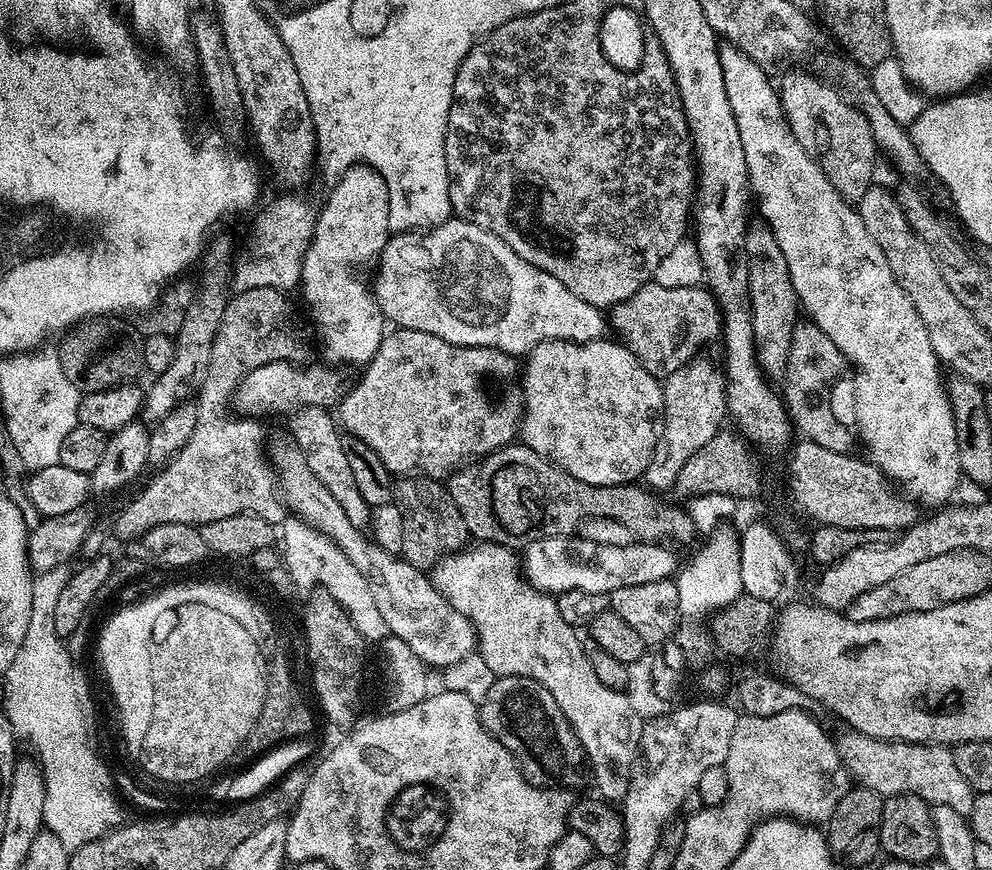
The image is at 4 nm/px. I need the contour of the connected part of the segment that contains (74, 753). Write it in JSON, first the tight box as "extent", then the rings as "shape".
{"extent":[2,566,122,850],"shape":[[[61,566],[52,572],[39,573],[32,581],[30,626],[26,626],[26,638],[22,638],[22,646],[18,654],[14,654],[14,662],[10,662],[10,670],[2,677],[2,711],[10,722],[13,736],[20,742],[28,736],[28,720],[56,720],[46,725],[40,736],[30,737],[28,744],[44,776],[43,827],[52,832],[64,848],[75,850],[86,846],[86,842],[94,842],[92,836],[118,822],[122,804],[113,799],[111,782],[104,780],[105,770],[96,764],[99,754],[92,752],[98,743],[98,717],[92,711],[92,704],[88,704],[88,697],[93,694],[89,677],[87,680],[83,670],[72,661],[71,654],[64,649],[65,641],[58,630],[54,630],[58,594],[62,594],[69,575],[69,569]]]}

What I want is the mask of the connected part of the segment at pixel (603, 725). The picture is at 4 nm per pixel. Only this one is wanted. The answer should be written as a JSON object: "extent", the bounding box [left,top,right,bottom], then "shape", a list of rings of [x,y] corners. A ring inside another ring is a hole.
{"extent":[430,542,645,802],"shape":[[[483,542],[465,546],[459,552],[451,552],[444,556],[430,570],[432,585],[474,626],[478,641],[478,654],[494,670],[497,678],[502,676],[525,676],[534,678],[550,694],[554,694],[554,702],[566,714],[574,734],[584,747],[587,767],[590,769],[590,780],[596,783],[599,799],[604,802],[623,801],[632,781],[632,774],[638,767],[640,759],[640,739],[644,729],[645,717],[640,717],[638,709],[632,705],[631,695],[610,690],[610,686],[602,686],[590,667],[588,655],[584,653],[584,644],[579,640],[577,629],[572,628],[558,614],[556,596],[532,587],[522,575],[521,561],[507,544],[486,544]]]}

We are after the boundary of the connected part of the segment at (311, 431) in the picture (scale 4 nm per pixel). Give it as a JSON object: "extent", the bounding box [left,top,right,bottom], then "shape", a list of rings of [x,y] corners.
{"extent":[290,406,372,530],"shape":[[[318,406],[295,409],[291,413],[290,438],[300,447],[302,454],[306,454],[306,463],[309,464],[310,470],[314,470],[314,478],[318,478],[318,482],[322,482],[322,486],[330,492],[334,502],[342,506],[342,514],[350,518],[354,527],[364,530],[368,528],[368,519],[372,516],[372,509],[368,507],[366,498],[362,498],[361,492],[358,491],[358,482],[354,478],[354,473],[350,471],[350,461],[342,450],[341,429],[336,429],[332,415],[331,411]]]}

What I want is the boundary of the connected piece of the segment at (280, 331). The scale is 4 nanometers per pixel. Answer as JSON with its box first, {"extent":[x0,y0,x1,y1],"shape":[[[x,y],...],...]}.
{"extent":[116,289,304,542],"shape":[[[248,289],[236,292],[229,299],[222,314],[222,322],[216,331],[214,346],[210,350],[208,365],[195,397],[196,425],[190,442],[182,446],[180,453],[159,469],[160,472],[116,516],[116,532],[124,542],[141,536],[146,530],[163,524],[191,524],[199,526],[216,522],[218,518],[230,518],[234,514],[250,514],[279,526],[286,518],[286,505],[278,491],[276,473],[266,459],[264,428],[259,419],[249,418],[230,411],[232,395],[238,382],[250,370],[279,360],[300,364],[304,356],[304,332],[292,313],[292,304],[278,289]]]}

